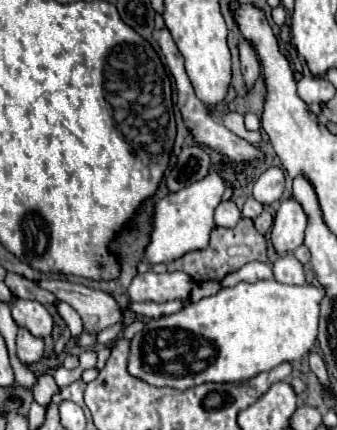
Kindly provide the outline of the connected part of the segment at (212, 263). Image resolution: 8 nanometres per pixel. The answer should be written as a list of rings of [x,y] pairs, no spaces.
[[[242,217],[236,228],[216,226],[210,234],[209,246],[206,250],[184,254],[176,262],[168,264],[168,270],[170,272],[182,270],[196,282],[208,282],[208,280],[222,280],[226,274],[236,272],[238,268],[242,268],[244,264],[252,260],[268,262],[268,244],[266,244],[266,238],[252,226],[252,220]]]

